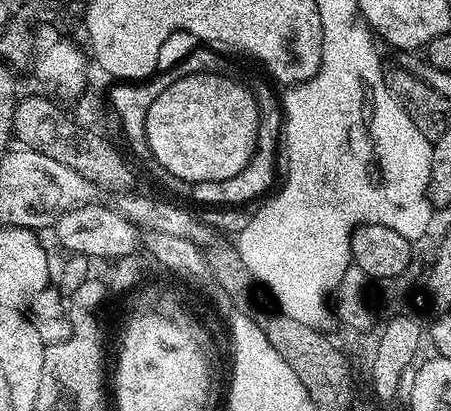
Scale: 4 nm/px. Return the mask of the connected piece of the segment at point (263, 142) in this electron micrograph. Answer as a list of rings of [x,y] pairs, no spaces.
[[[268,86],[255,87],[254,93],[258,104],[258,116],[260,117],[254,156],[248,161],[246,168],[242,168],[242,172],[238,172],[238,176],[234,176],[230,180],[195,183],[191,190],[192,198],[198,204],[197,207],[240,208],[245,205],[243,202],[252,202],[255,198],[260,197],[263,199],[273,189],[272,181],[276,178],[276,150],[278,154],[282,146],[282,106],[278,101],[278,94],[275,94]]]

